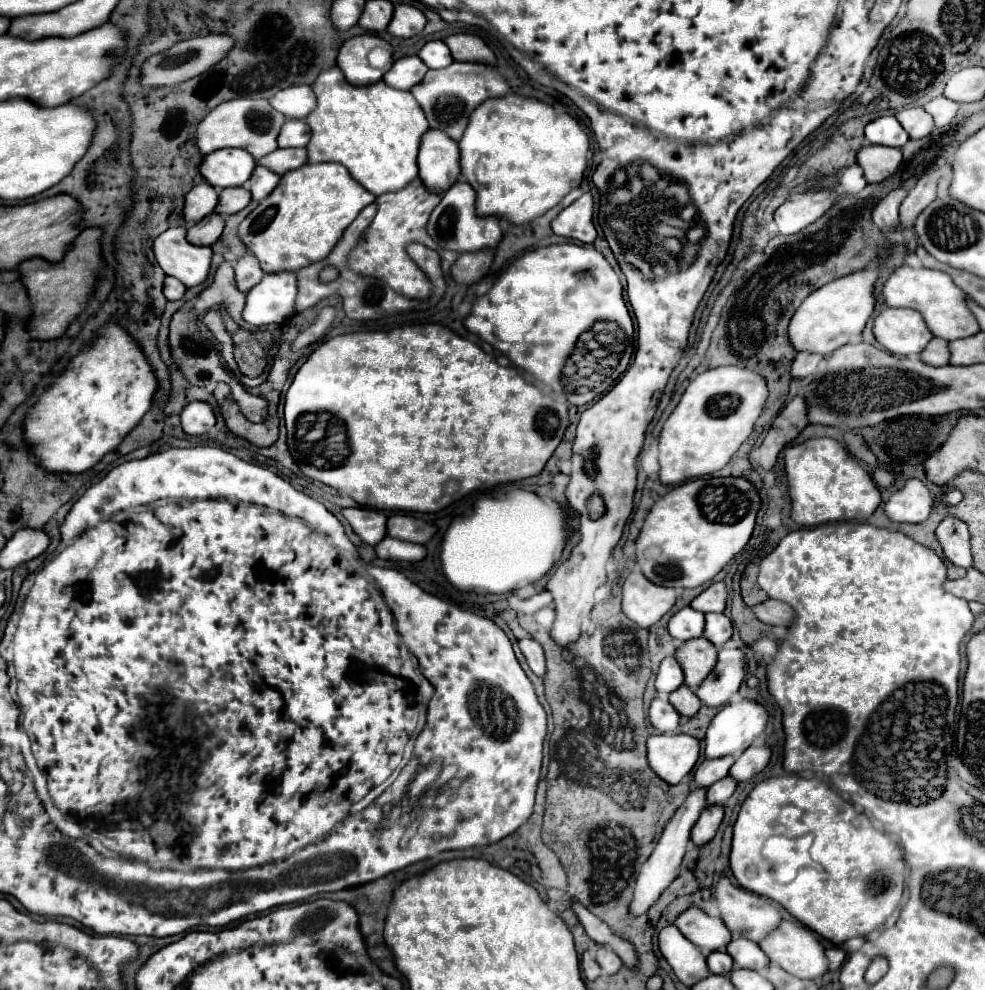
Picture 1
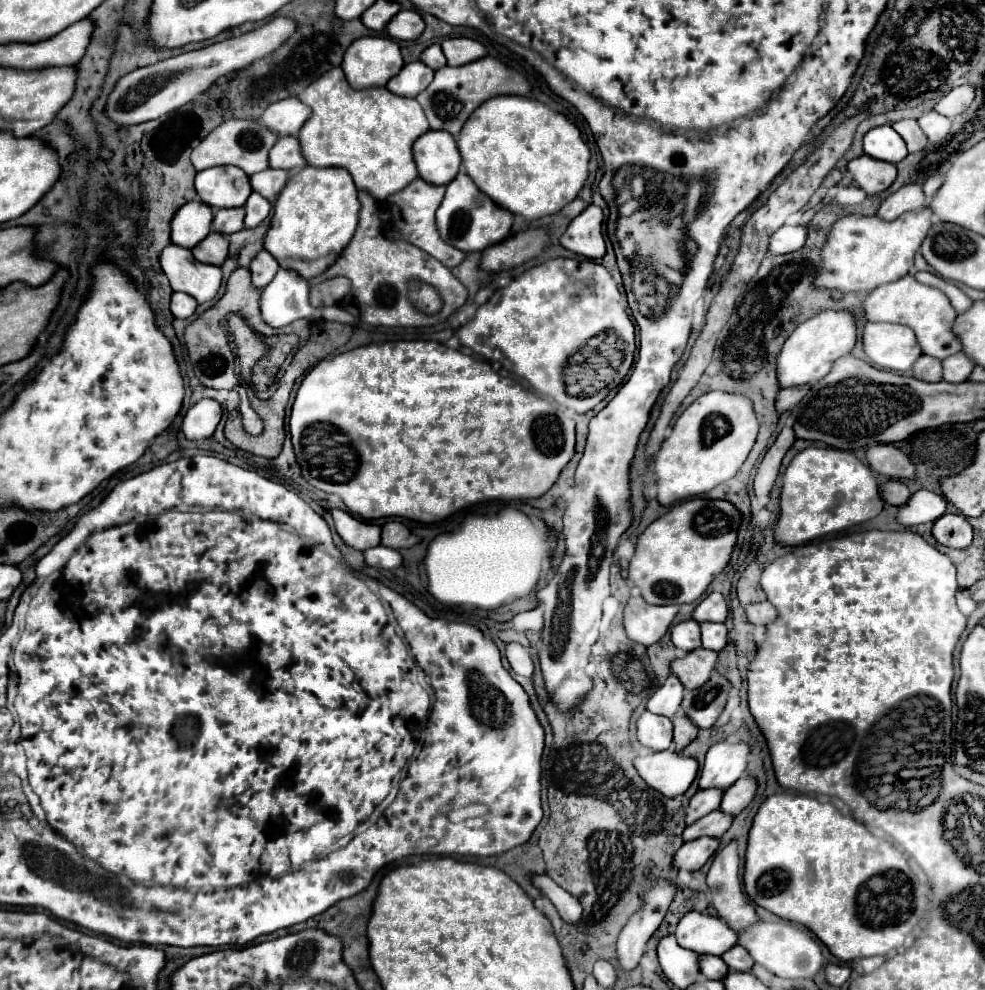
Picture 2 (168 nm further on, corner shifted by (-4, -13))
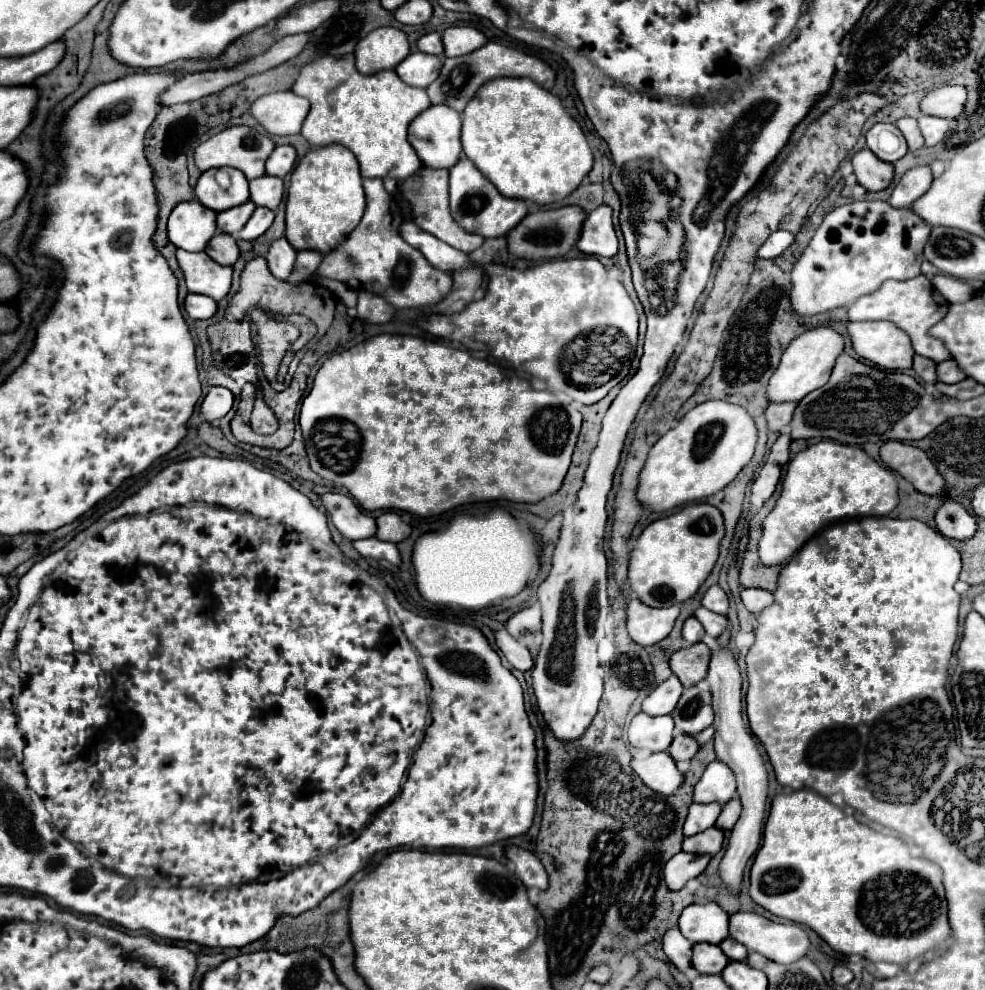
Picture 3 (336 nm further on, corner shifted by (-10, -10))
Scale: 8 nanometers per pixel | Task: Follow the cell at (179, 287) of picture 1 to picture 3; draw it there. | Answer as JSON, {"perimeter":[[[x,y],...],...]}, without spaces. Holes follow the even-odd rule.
{"perimeter":[[[189,293],[185,299],[185,311],[193,319],[211,319],[217,313],[217,301],[209,299],[207,295]]]}

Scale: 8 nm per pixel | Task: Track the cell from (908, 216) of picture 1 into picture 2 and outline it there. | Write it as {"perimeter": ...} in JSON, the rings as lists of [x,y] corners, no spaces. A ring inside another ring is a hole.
{"perimeter":[[[927,206],[901,214],[893,222],[885,222],[877,216],[845,216],[837,220],[823,246],[823,270],[815,280],[815,286],[841,292],[869,292],[881,284],[903,278],[913,272],[913,256],[931,224],[933,214]]]}

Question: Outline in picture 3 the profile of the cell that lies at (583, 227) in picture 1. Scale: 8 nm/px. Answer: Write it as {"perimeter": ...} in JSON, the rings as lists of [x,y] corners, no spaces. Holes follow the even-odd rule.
{"perimeter":[[[601,205],[589,213],[587,221],[583,223],[577,249],[585,255],[599,257],[613,257],[617,253],[617,235],[611,223],[611,207]]]}

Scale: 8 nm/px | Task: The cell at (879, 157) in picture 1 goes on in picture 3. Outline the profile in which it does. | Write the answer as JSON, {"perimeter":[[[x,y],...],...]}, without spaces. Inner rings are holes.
{"perimeter":[[[861,149],[853,155],[853,173],[867,191],[881,191],[893,179],[893,165],[881,163],[869,149]]]}

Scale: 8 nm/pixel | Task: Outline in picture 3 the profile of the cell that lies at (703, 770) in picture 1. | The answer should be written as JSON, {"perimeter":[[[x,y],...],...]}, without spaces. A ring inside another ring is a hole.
{"perimeter":[[[693,803],[689,807],[689,815],[685,819],[683,835],[685,837],[697,835],[697,833],[713,827],[717,817],[719,817],[719,811],[721,811],[721,805],[717,805],[717,803],[711,803],[711,805],[697,805],[697,803]]]}

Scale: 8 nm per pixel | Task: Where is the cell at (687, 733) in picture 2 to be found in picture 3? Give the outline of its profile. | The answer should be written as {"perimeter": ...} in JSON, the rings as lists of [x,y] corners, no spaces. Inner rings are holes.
{"perimeter":[[[677,735],[677,737],[673,739],[673,743],[669,745],[667,753],[679,763],[679,761],[689,761],[689,759],[697,753],[697,749],[699,749],[699,745],[697,745],[697,741],[695,741],[693,737]]]}

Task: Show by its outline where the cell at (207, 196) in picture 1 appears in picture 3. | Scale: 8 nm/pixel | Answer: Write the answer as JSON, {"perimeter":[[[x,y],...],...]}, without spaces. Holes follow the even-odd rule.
{"perimeter":[[[199,201],[179,203],[169,215],[169,241],[185,251],[203,251],[215,235],[215,217],[217,213]]]}

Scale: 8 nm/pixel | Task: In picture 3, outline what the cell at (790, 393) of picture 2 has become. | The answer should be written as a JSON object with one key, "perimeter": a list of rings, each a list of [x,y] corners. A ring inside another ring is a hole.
{"perimeter":[[[783,403],[783,405],[769,405],[767,411],[765,411],[765,417],[767,417],[767,427],[771,433],[781,433],[791,417],[793,417],[793,411],[795,411],[797,403]]]}

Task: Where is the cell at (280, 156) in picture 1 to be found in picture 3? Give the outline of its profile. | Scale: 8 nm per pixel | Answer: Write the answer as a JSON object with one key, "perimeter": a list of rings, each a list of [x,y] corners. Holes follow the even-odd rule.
{"perimeter":[[[263,175],[259,179],[253,179],[249,181],[249,189],[251,189],[251,201],[257,207],[269,207],[275,211],[283,199],[283,181],[277,177]]]}

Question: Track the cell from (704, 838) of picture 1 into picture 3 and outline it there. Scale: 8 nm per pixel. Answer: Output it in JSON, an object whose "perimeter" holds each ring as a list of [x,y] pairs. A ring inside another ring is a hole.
{"perimeter":[[[677,853],[665,865],[665,883],[669,891],[679,891],[685,887],[689,879],[699,877],[709,863],[709,855],[693,855],[693,853]]]}

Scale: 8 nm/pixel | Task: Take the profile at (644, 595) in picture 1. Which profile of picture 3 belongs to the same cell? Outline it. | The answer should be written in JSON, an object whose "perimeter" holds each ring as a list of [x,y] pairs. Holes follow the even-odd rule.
{"perimeter":[[[633,597],[627,605],[629,637],[643,647],[655,645],[671,633],[677,615],[679,615],[679,605],[667,609],[653,609]]]}

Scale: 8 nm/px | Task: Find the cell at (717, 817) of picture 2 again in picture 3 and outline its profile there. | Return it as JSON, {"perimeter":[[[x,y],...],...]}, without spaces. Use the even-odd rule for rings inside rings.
{"perimeter":[[[711,827],[699,835],[687,837],[683,841],[683,851],[685,853],[699,853],[699,855],[715,855],[723,845],[723,833],[717,827]]]}

